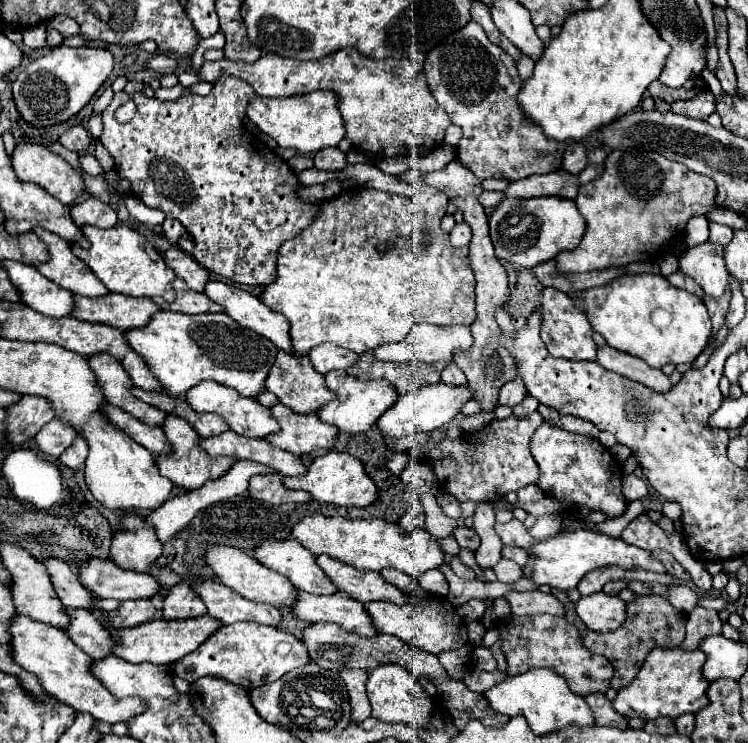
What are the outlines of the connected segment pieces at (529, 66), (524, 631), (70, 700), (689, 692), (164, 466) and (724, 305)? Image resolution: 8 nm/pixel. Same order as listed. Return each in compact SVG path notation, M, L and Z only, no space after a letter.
M525 54L519 58L517 68L519 68L519 76L521 76L523 80L527 80L527 78L531 76L531 72L533 72L533 64L535 64L535 60L529 58L529 56L525 56Z
M533 614L515 618L507 616L499 620L499 640L501 650L507 658L509 676L545 666L565 676L569 688L579 696L587 696L591 692L607 692L609 688L613 676L611 662L605 656L589 652L581 640L581 632L565 616L551 616L551 614Z
M15 616L9 624L11 636L11 658L23 670L37 676L45 688L45 692L53 694L57 702L75 708L77 712L91 714L95 720L101 722L125 722L135 714L145 710L145 704L139 698L113 698L109 690L91 674L91 656L87 656L81 648L77 648L71 638L61 628L51 628L49 624L31 620L27 616Z
M655 648L645 658L633 682L619 688L617 698L613 700L613 708L625 718L639 716L645 720L655 720L659 716L677 718L687 712L695 714L697 710L709 704L705 696L709 682L701 674L703 664L705 664L705 654L701 650L685 652L681 648Z
M167 414L161 428L163 428L165 436L167 436L167 440L171 444L171 450L165 452L163 456L153 456L153 460L159 466L163 476L167 476L173 484L177 484L177 486L181 486L185 490L199 488L207 480L219 478L221 474L225 474L229 470L229 466L235 460L235 458L227 458L227 456L217 456L217 458L207 456L199 446L199 434L183 418L177 418L175 414Z
M727 290L727 294L721 298L721 300L713 300L713 298L703 298L707 310L709 310L709 316L711 316L711 322L713 322L713 334L711 338L715 340L715 334L719 332L719 328L723 326L723 320L725 320L725 314L727 314L727 308L729 308L729 298L731 298L731 292Z

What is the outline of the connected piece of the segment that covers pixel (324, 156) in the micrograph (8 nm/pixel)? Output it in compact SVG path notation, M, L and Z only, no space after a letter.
M323 148L313 156L315 168L325 172L341 172L347 166L347 158L339 148Z

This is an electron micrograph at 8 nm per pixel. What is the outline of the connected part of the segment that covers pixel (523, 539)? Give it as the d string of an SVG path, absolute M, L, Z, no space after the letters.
M509 520L505 524L495 522L495 532L499 534L499 538L503 540L505 546L519 546L519 548L529 548L533 538L527 534L525 526L521 520Z

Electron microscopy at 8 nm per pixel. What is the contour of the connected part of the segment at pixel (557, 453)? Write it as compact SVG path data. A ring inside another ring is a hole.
M543 420L541 428L531 438L531 454L533 454L533 458L535 458L535 462L539 464L539 470L541 470L537 486L547 496L565 500L567 504L585 504L585 506L589 506L593 510L603 510L609 516L621 516L625 512L627 500L621 494L621 478L623 478L623 474L621 474L617 462L613 460L613 456L607 454L607 448L605 446L601 448L601 444L597 440L581 436L581 434L567 432L567 430L559 428L559 426Z

